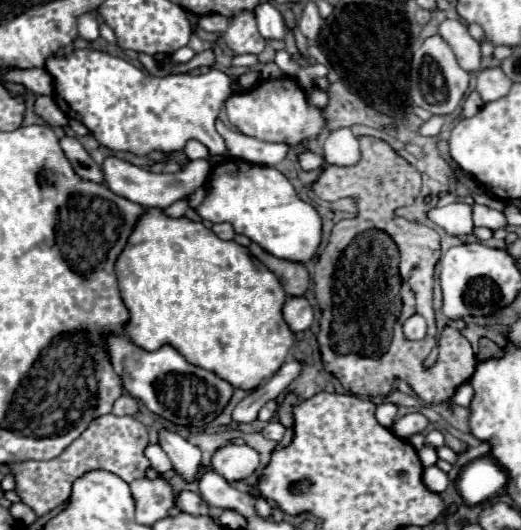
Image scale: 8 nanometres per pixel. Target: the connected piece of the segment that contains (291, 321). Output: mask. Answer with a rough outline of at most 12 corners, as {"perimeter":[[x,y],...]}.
{"perimeter":[[287,297],[283,317],[293,333],[313,323],[305,297]]}

